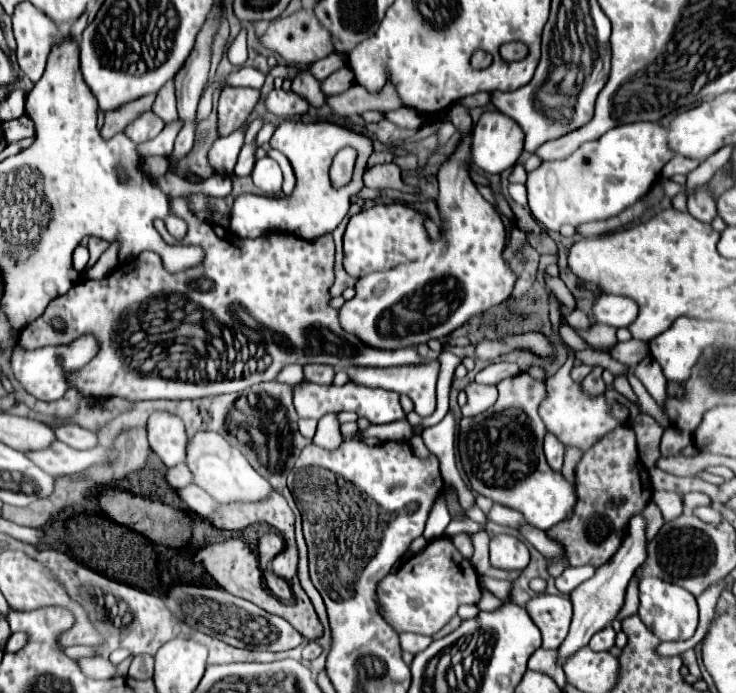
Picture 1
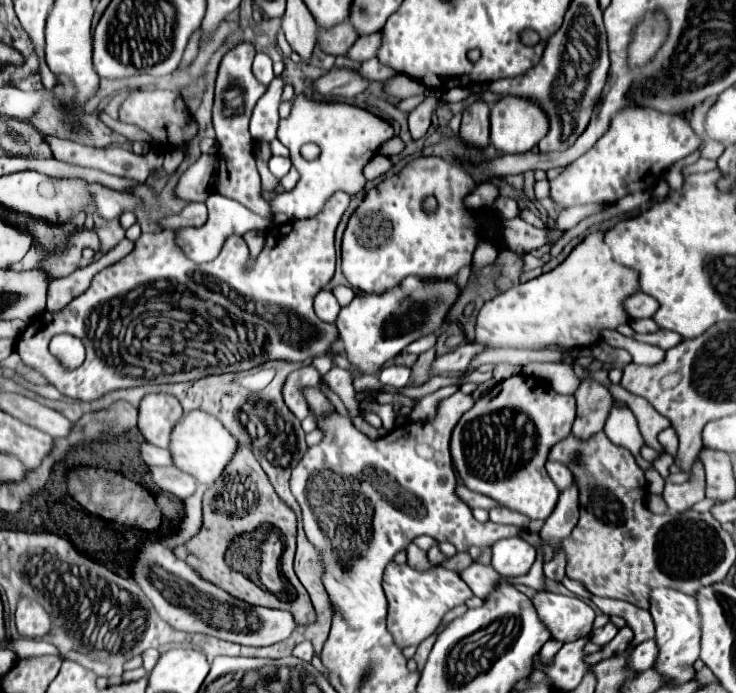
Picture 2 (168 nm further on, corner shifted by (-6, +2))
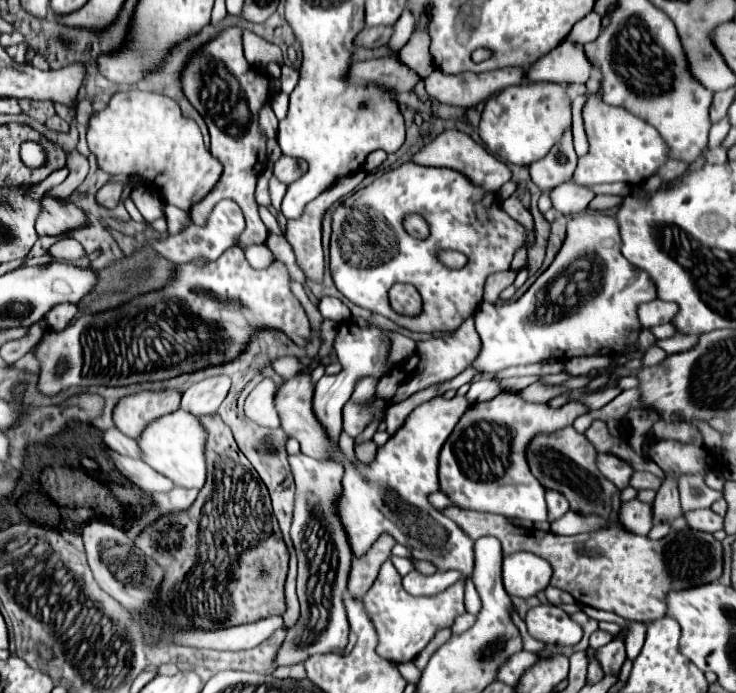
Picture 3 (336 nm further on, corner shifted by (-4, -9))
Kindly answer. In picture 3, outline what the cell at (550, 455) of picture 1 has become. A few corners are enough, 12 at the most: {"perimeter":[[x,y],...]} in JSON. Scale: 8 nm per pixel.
{"perimeter":[[546,491],[548,523],[568,511],[568,501],[558,491]]}

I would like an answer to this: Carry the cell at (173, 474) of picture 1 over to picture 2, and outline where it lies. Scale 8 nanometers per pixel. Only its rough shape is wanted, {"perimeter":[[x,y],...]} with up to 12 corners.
{"perimeter":[[148,442],[140,454],[148,466],[172,466],[172,454]]}

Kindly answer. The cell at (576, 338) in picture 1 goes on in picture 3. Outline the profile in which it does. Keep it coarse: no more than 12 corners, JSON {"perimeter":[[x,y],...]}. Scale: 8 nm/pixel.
{"perimeter":[[674,335],[656,345],[672,355],[694,347],[700,335]]}

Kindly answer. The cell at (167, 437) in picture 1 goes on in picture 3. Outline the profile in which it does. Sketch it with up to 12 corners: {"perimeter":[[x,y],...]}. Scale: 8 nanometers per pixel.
{"perimeter":[[180,389],[140,391],[114,407],[114,425],[138,439],[180,407]]}

